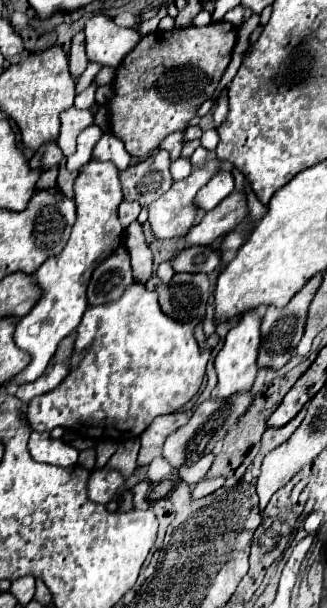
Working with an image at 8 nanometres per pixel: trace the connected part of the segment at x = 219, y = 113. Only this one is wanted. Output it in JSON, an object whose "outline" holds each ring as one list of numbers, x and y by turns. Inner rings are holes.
{"outline":[[226,91,218,95,216,99,216,109,214,109,214,123,216,123,216,129,226,121,226,115,228,115,228,99,226,99]]}

